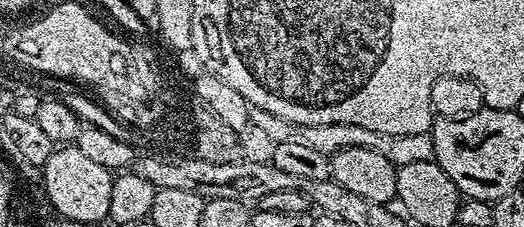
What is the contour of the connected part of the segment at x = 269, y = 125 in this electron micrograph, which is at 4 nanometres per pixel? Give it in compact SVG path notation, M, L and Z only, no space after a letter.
M258 107L252 108L249 113L249 122L252 130L262 131L267 138L270 139L270 144L276 145L283 141L299 141L299 145L311 145L311 149L316 149L318 153L330 156L336 151L343 149L351 149L352 147L362 147L363 149L375 149L375 153L387 157L387 161L394 163L396 167L403 165L412 165L414 161L427 161L433 159L433 137L429 131L423 133L407 133L406 135L392 135L391 133L375 133L371 129L363 129L363 125L347 125L346 123L328 123L327 125L299 125L291 121L283 121L283 117L275 117L271 113L267 113Z

